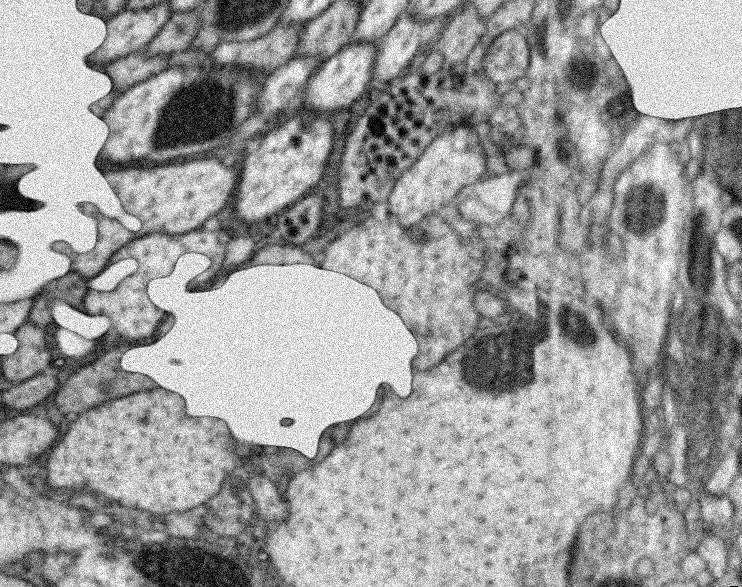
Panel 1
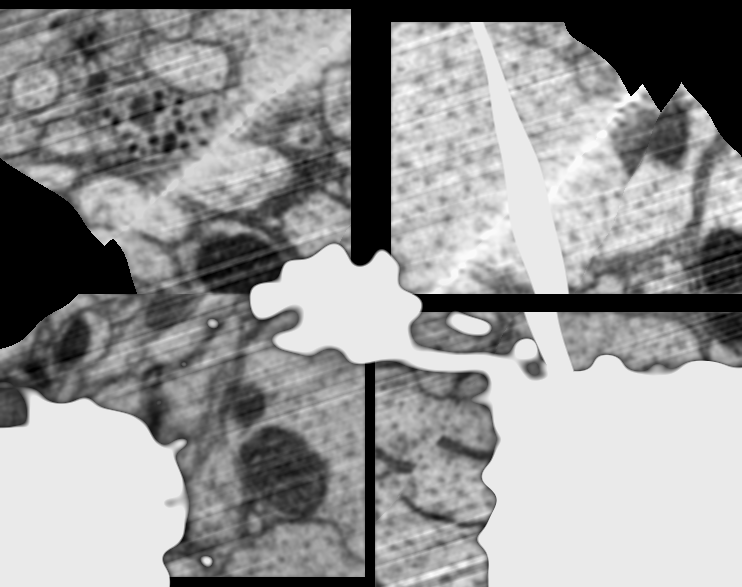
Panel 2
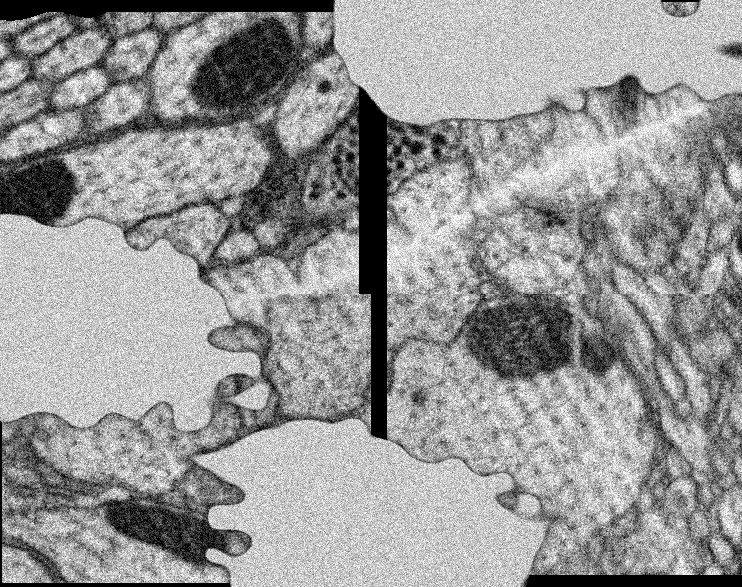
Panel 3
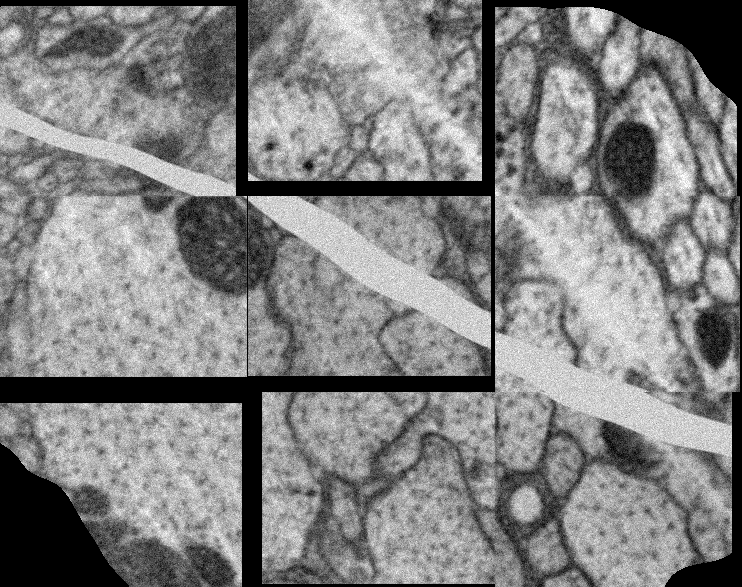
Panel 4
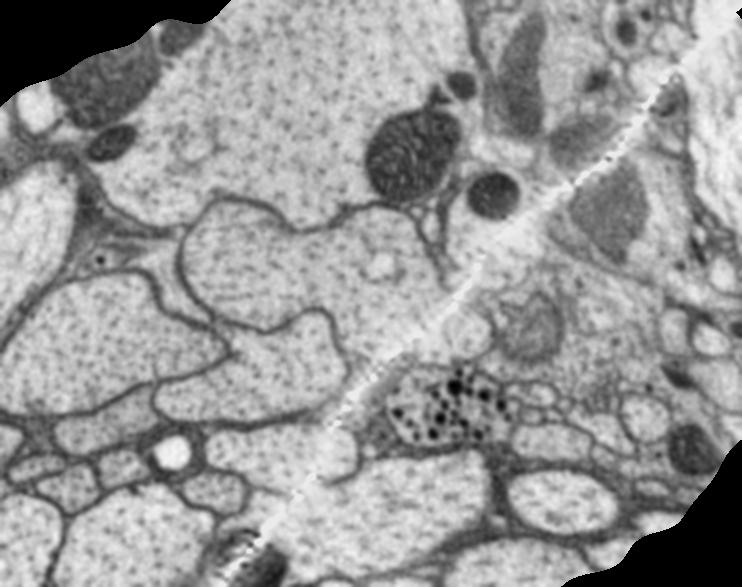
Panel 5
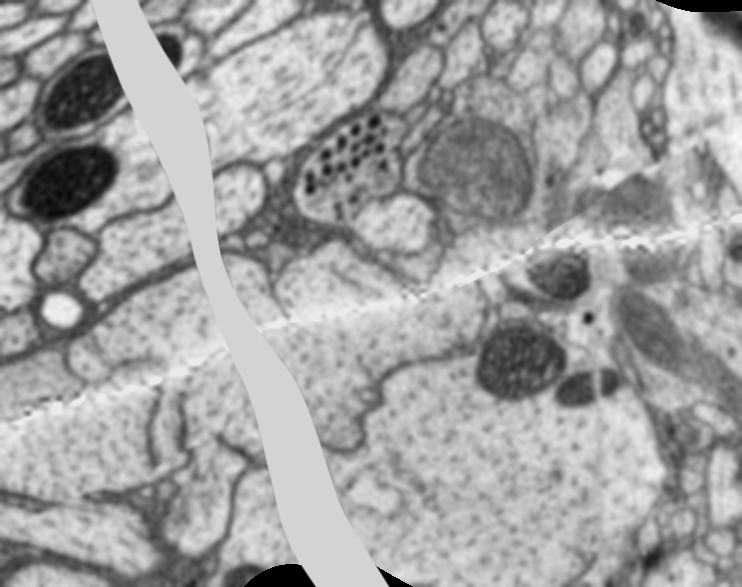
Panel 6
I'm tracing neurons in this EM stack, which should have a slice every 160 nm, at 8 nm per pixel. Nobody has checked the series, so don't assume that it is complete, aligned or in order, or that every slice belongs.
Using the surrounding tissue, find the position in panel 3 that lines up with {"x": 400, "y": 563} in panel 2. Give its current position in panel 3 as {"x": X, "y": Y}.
{"x": 118, "y": 175}

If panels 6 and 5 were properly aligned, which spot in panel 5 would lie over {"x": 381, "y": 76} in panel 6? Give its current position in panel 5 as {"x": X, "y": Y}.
{"x": 508, "y": 462}

